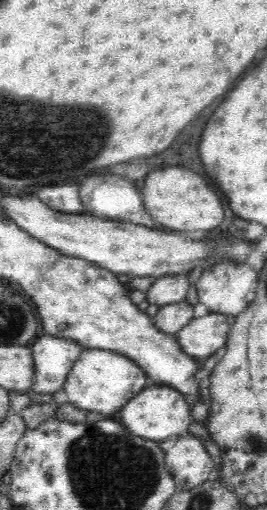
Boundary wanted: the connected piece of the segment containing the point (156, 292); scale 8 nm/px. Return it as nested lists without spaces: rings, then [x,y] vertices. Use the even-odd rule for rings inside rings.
[[[186,277],[156,278],[154,284],[146,291],[146,301],[158,306],[182,302],[186,298],[189,285],[189,278]]]

